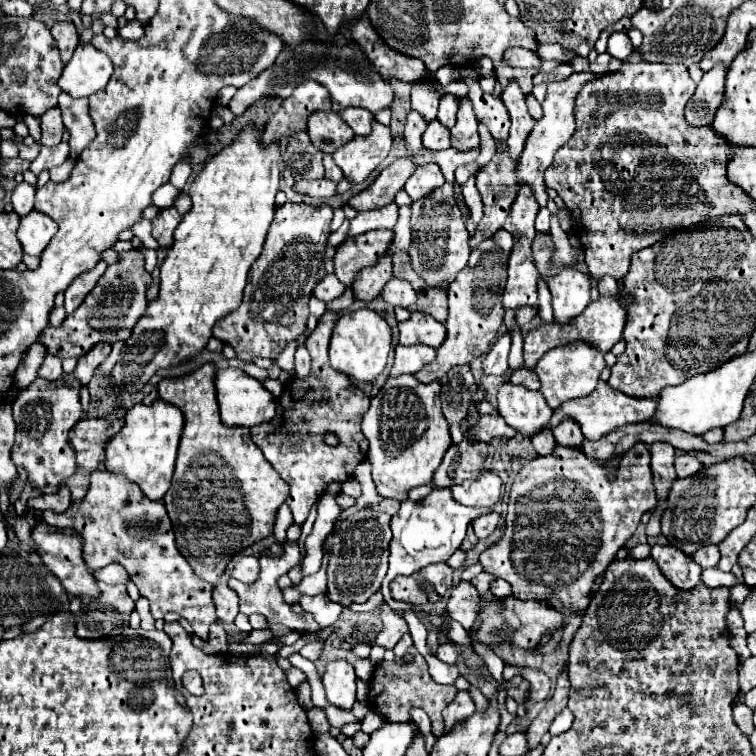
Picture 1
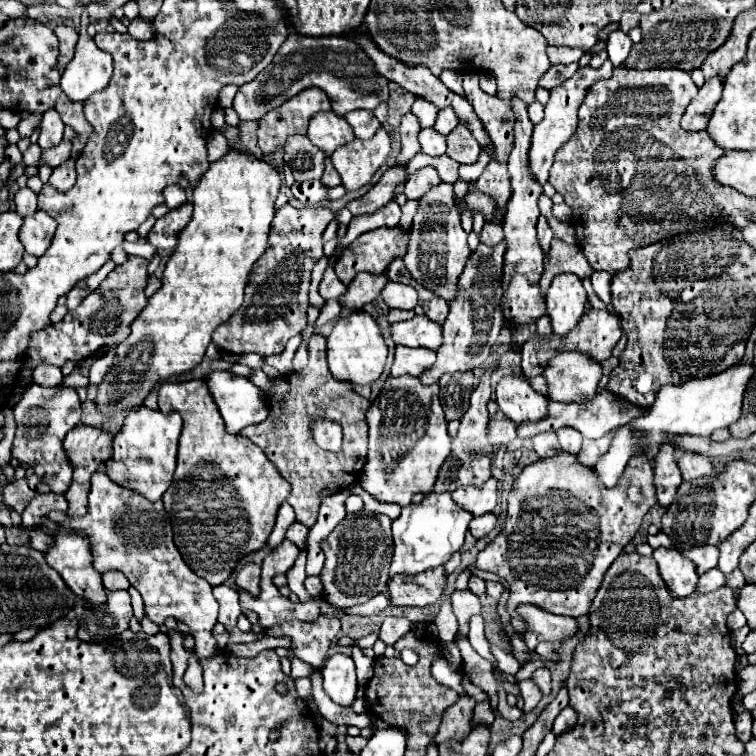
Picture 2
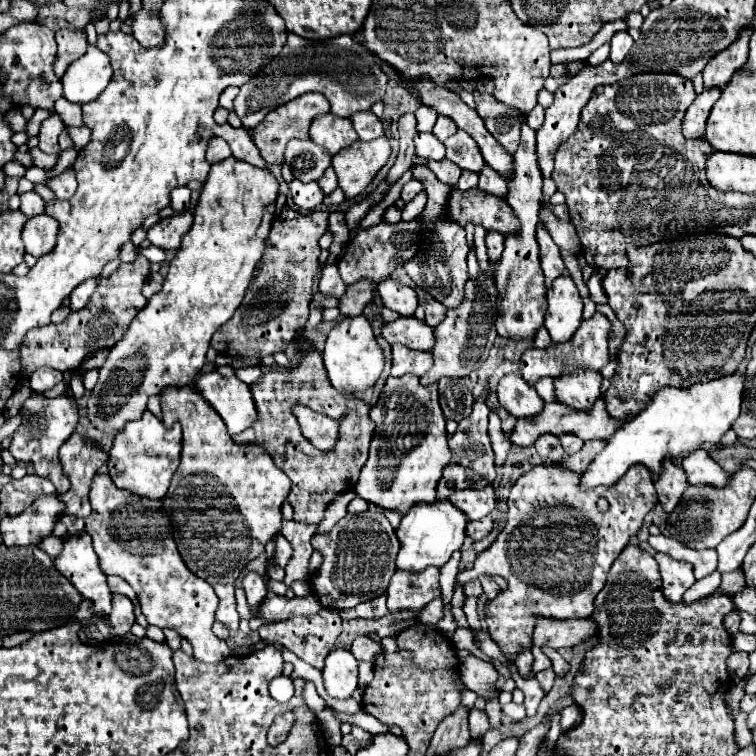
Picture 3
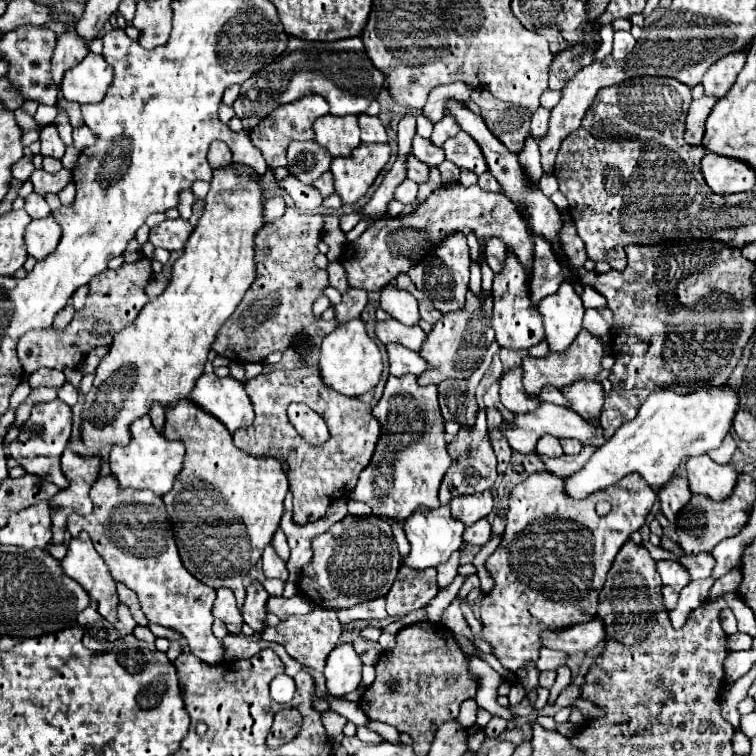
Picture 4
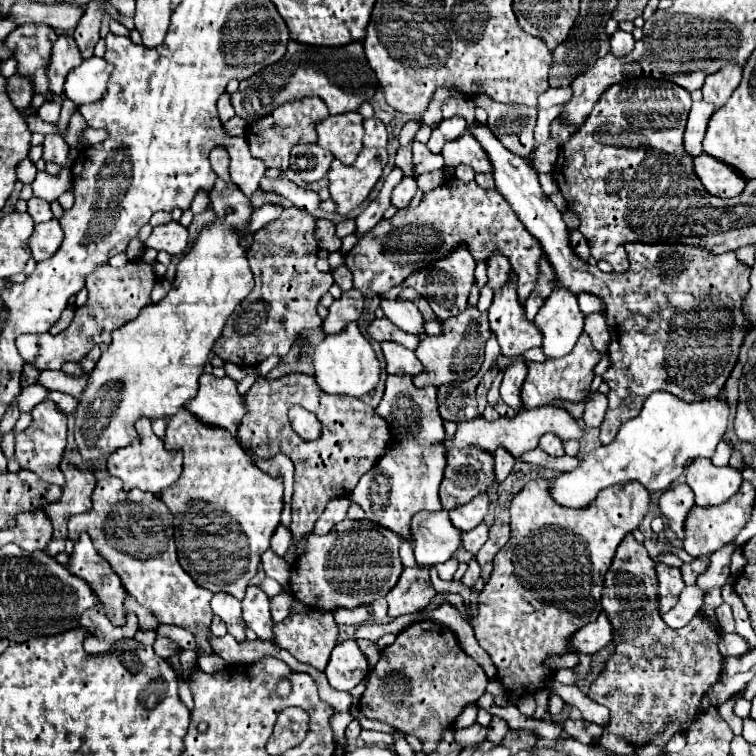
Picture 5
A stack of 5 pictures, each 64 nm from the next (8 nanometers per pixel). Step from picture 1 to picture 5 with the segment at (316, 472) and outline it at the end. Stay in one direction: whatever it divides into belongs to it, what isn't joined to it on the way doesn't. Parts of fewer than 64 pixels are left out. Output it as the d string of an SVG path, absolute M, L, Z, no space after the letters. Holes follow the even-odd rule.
M284 374L276 380L258 378L246 394L248 414L238 428L238 442L256 458L272 458L286 454L294 462L294 498L292 498L292 524L294 536L310 534L314 522L324 512L332 498L348 496L358 484L360 476L368 472L384 454L390 442L388 424L358 398L338 394L324 394L310 374ZM300 404L312 410L324 426L322 438L314 442L302 440L288 422L288 408Z

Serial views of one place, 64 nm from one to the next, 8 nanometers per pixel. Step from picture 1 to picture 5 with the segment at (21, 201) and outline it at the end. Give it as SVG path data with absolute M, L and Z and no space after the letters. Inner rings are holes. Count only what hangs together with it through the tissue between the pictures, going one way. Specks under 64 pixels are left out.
M32 196L28 200L28 214L32 216L34 222L46 222L46 220L52 218L50 204L46 200L42 200L42 198L36 198L36 196Z

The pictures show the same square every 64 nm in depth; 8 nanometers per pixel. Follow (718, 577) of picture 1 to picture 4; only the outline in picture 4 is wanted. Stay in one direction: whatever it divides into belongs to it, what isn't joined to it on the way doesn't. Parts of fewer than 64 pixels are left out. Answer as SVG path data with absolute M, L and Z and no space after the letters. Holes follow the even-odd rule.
M706 578L700 582L690 582L682 592L680 592L680 600L678 606L672 610L672 624L674 628L682 628L682 624L686 622L688 614L692 612L692 608L698 608L700 602L708 600L708 592L714 586L714 578Z

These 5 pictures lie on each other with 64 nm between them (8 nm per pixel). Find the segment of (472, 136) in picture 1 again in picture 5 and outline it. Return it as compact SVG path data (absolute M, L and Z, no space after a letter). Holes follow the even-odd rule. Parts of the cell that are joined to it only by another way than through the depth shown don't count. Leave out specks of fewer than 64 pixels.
M464 134L452 142L448 142L442 150L446 166L470 166L476 174L480 172L492 172L492 164L488 162L488 156L484 154L482 146L472 138L472 134Z

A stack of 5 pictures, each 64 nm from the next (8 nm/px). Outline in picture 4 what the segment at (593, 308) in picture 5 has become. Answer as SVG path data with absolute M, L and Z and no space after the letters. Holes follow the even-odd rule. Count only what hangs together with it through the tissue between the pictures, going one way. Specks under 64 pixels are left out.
M584 286L582 302L584 302L584 308L600 308L600 306L606 306L606 298L596 288L592 288L592 286Z

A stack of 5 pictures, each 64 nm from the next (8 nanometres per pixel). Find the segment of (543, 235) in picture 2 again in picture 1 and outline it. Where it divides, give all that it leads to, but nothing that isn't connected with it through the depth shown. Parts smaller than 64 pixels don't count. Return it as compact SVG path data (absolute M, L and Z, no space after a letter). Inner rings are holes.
M540 208L538 216L536 216L536 230L550 232L550 210L548 208Z

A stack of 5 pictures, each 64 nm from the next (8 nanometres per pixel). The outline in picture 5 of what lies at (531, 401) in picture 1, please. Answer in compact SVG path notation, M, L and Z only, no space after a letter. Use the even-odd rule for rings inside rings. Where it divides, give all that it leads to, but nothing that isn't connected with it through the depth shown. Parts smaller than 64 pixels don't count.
M516 360L516 362L512 362L512 364L506 368L504 378L502 378L502 384L500 384L502 402L508 404L510 408L514 408L516 412L522 410L520 388L522 388L524 378L526 378L526 362L524 362L524 360Z

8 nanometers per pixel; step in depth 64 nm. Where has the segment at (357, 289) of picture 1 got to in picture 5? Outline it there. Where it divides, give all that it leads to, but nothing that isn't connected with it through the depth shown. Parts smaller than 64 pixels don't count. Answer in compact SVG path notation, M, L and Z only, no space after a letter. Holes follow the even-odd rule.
M360 296L360 298L356 298L356 300L348 300L348 302L344 302L344 298L336 300L336 302L330 306L328 318L324 320L324 330L326 330L326 334L340 332L348 322L358 320L360 314L362 314L362 310L364 310L364 296Z

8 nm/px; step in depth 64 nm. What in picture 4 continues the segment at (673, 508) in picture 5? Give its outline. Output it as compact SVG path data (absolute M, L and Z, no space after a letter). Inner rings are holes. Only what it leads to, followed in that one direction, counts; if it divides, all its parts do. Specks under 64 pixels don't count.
M672 478L672 482L668 482L668 486L664 486L664 490L658 490L658 500L660 500L660 508L662 514L674 522L676 514L688 504L690 500L690 488L688 488L688 480L686 478Z

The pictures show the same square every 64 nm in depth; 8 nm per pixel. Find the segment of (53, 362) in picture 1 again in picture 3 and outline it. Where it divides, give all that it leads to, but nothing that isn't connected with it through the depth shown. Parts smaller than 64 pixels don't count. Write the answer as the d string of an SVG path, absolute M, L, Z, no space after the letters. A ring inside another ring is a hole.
M40 368L30 376L30 388L36 392L46 392L54 388L58 382L62 382L62 372L52 368Z

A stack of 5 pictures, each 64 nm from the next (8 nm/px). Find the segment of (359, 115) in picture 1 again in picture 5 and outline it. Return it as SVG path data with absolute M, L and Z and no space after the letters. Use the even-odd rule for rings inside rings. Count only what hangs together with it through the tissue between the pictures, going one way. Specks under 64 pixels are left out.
M366 118L364 120L364 146L386 146L388 144L388 134L384 124L378 118Z

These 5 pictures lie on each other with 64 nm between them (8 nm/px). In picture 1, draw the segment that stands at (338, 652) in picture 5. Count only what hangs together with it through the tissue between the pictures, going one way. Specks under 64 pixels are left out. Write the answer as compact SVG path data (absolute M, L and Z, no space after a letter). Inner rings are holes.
M332 660L326 666L326 672L322 676L326 700L332 706L338 706L342 710L350 710L356 702L356 674L354 668L344 660Z

